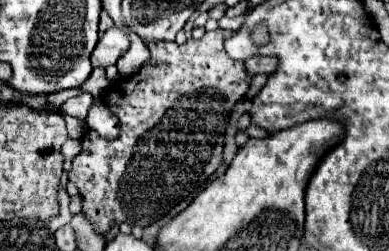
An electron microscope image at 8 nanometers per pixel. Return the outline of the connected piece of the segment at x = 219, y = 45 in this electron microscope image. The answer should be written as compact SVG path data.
M215 29L215 31L209 31L205 33L203 39L195 41L195 39L187 39L183 45L177 45L177 43L149 43L149 51L151 51L151 59L141 67L139 73L131 75L129 79L123 79L119 83L115 83L103 97L103 101L107 103L107 107L119 115L119 139L117 141L105 141L103 137L99 137L95 131L87 131L81 139L83 143L83 151L73 159L73 165L69 169L69 181L77 185L81 197L83 197L83 215L93 223L93 229L95 233L99 235L105 235L113 225L121 225L121 223L129 223L131 227L139 225L139 227L147 227L147 225L153 225L155 221L159 221L161 217L165 217L179 201L187 199L193 191L187 191L191 185L203 185L205 181L209 181L209 177L217 171L217 167L221 165L223 161L223 137L225 137L225 125L227 125L227 119L231 115L231 109L235 107L235 103L239 99L243 99L243 95L247 93L249 89L249 81L251 77L247 75L245 71L245 65L241 61L233 61L227 51L223 49L223 29Z

